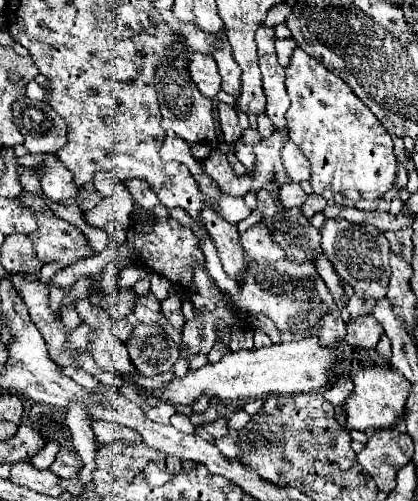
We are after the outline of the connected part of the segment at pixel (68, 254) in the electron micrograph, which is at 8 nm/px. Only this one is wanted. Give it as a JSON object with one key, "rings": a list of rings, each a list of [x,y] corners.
{"rings":[[[21,191],[19,203],[35,213],[35,219],[37,219],[39,229],[33,231],[33,233],[29,233],[27,237],[33,241],[35,255],[37,255],[37,259],[39,259],[41,263],[59,263],[59,265],[63,265],[63,267],[69,267],[69,265],[73,265],[75,261],[85,259],[85,257],[91,257],[91,255],[95,253],[95,251],[91,249],[87,237],[85,237],[73,223],[69,223],[69,221],[57,217],[41,197],[37,197],[37,195],[33,195],[33,193],[27,193],[27,191]]]}

